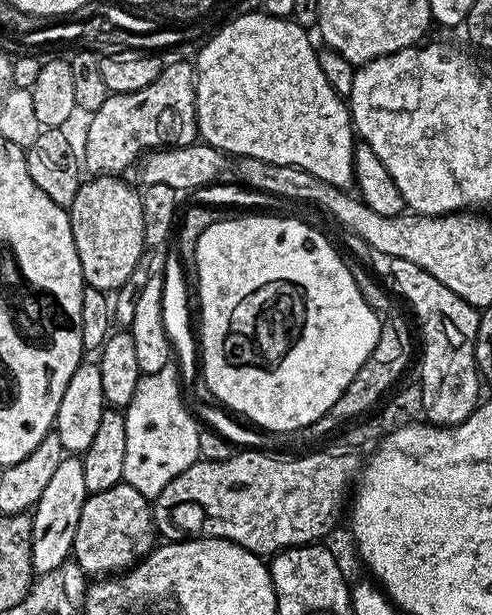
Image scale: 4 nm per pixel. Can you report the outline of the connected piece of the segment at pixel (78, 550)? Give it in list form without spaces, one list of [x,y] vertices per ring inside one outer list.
[[[125,483],[108,487],[108,491],[89,494],[80,511],[80,523],[76,523],[76,539],[72,550],[72,560],[80,566],[83,574],[118,575],[135,566],[151,549],[155,548],[156,530],[151,502],[136,491],[135,487]]]

